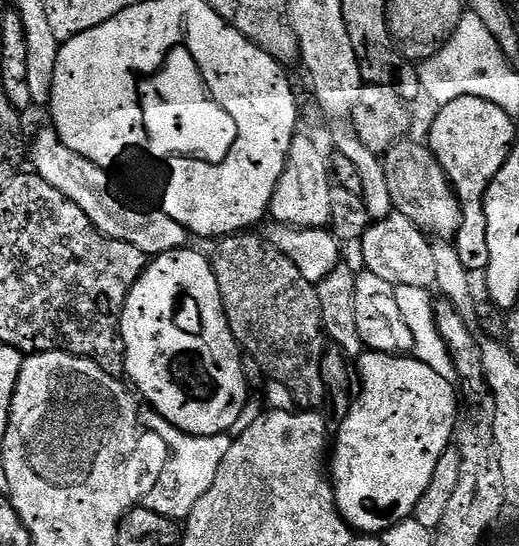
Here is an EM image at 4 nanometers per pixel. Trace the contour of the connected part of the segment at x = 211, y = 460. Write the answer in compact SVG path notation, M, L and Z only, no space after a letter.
M148 406L140 409L142 425L149 428L162 440L169 444L169 461L161 473L156 473L153 487L145 493L144 507L157 514L174 518L188 517L189 511L207 494L211 482L215 482L215 474L219 474L219 466L223 458L227 458L227 450L231 450L233 440L228 435L223 436L189 436L183 430L171 426L163 414L159 414Z

